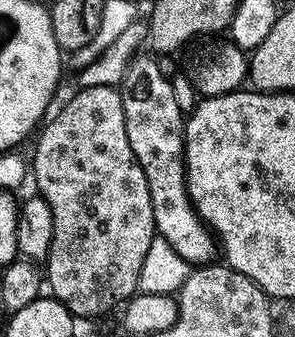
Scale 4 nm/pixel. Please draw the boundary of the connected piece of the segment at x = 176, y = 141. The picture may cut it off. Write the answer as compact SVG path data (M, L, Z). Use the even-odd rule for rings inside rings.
M138 53L129 61L129 69L119 83L123 100L123 120L127 124L127 140L143 176L147 176L147 192L151 192L151 212L156 233L194 267L212 263L218 257L219 243L212 230L193 207L189 181L185 179L185 120L175 102L170 79L157 67L152 53Z

